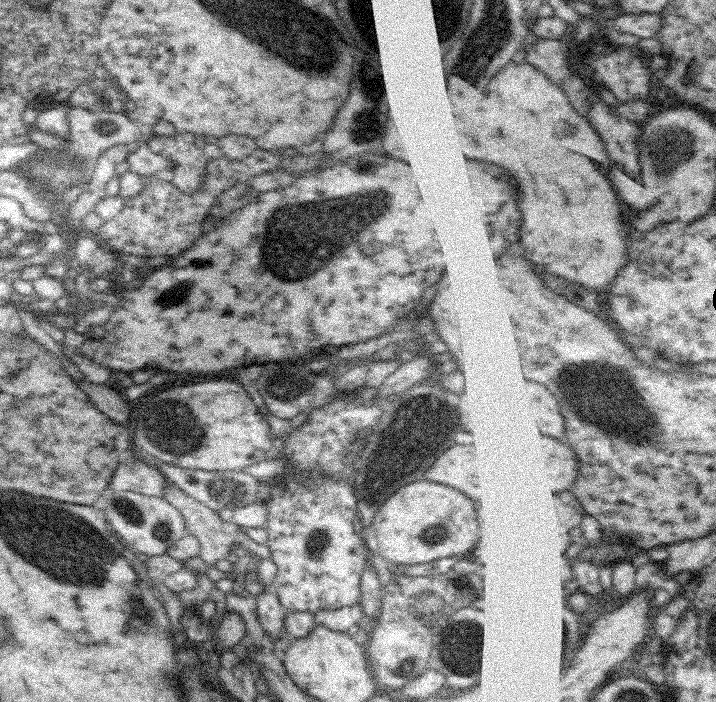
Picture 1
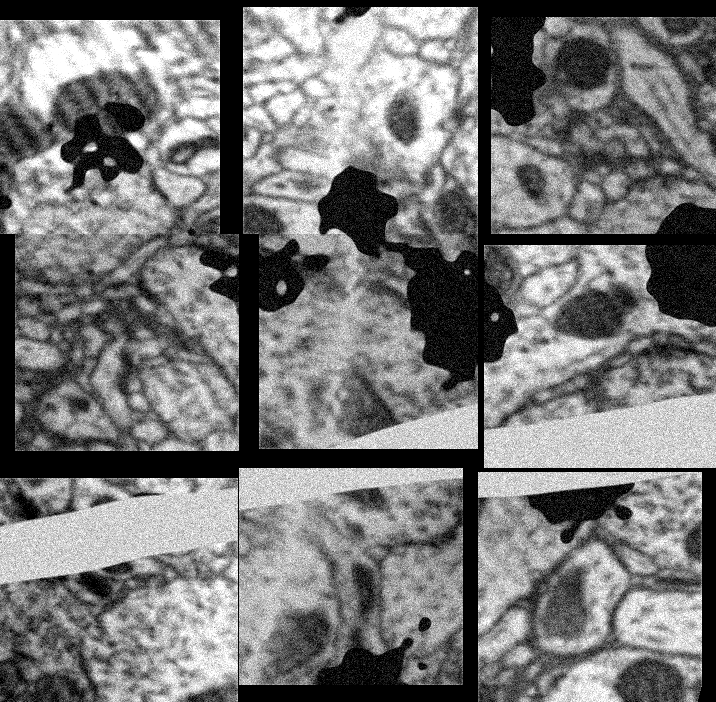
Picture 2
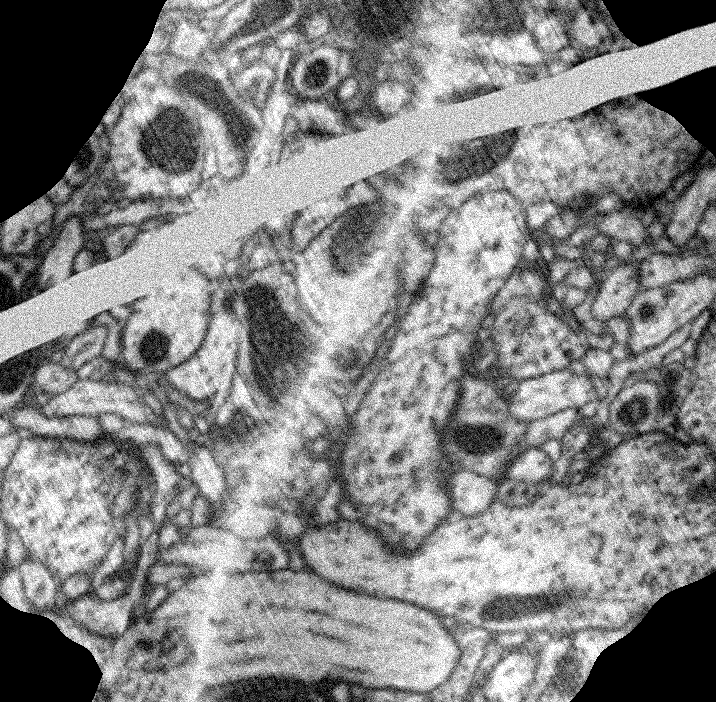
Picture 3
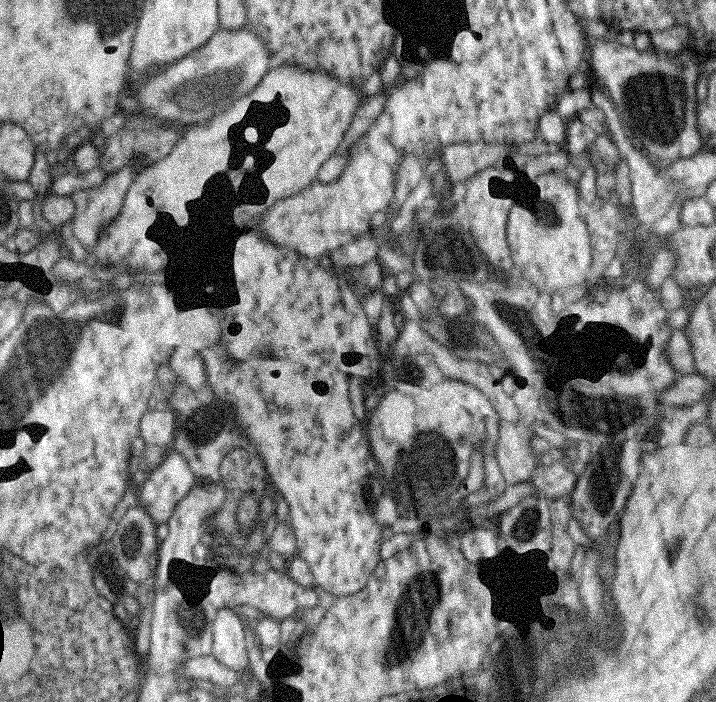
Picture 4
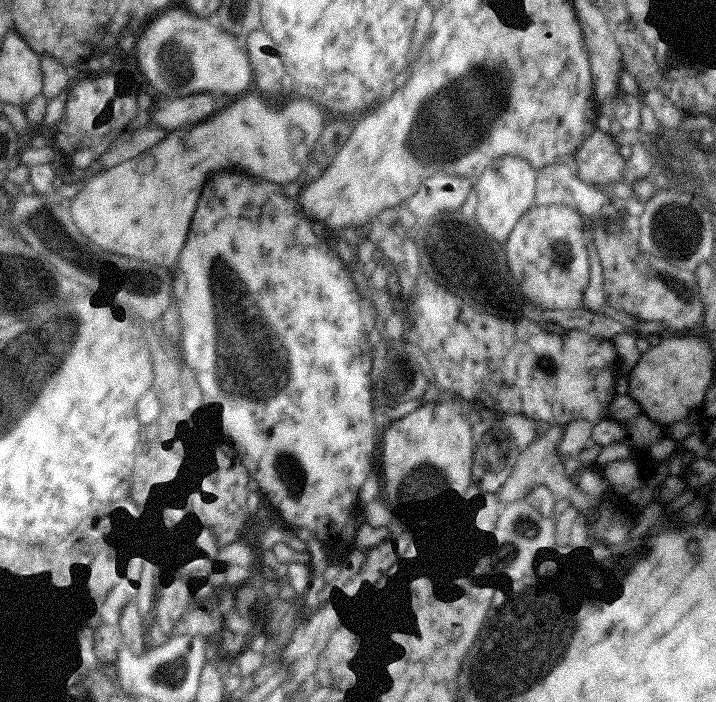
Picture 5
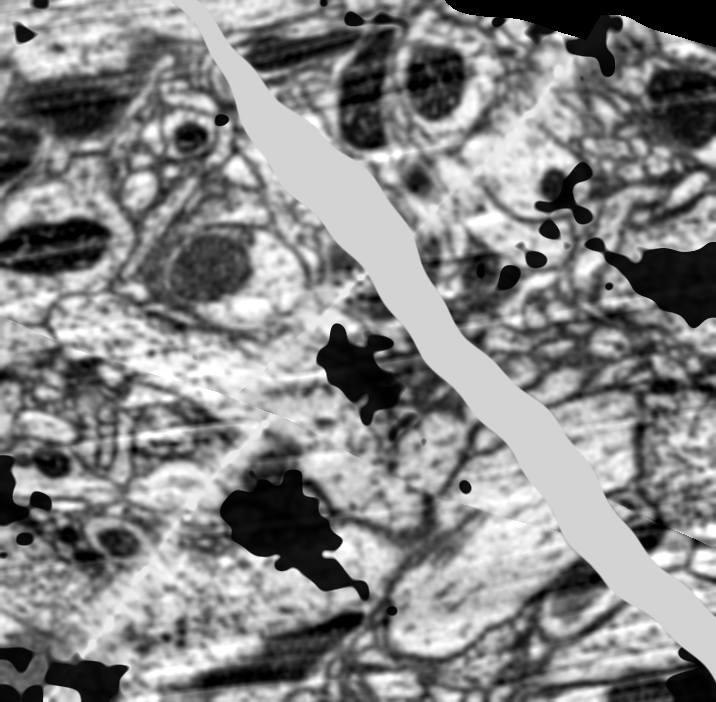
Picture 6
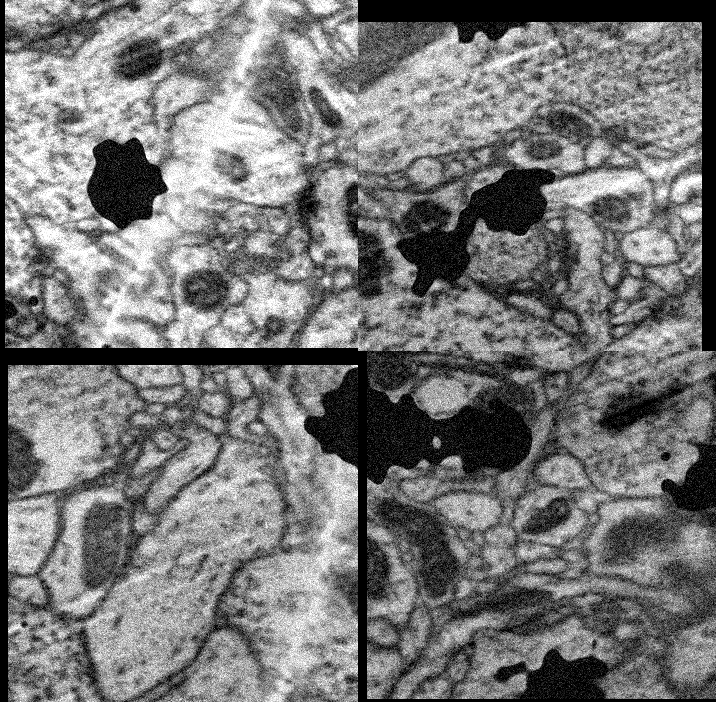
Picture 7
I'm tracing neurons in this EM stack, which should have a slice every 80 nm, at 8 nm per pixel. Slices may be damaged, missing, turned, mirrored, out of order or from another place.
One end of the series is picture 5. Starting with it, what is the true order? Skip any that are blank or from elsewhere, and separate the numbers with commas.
5, 1, 2, 7, 4, 6, 3

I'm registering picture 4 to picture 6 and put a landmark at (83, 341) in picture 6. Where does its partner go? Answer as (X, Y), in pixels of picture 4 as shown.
(326, 564)

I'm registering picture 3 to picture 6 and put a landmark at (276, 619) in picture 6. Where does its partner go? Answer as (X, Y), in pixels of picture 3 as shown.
(563, 562)

